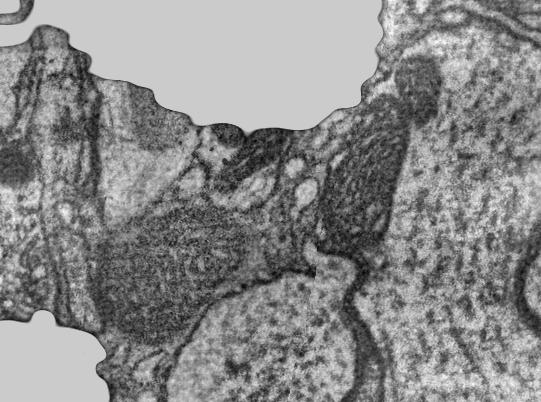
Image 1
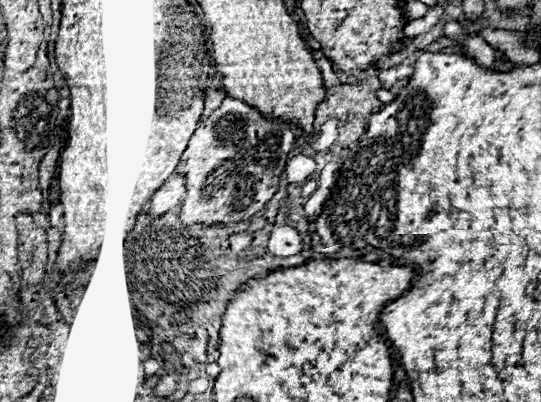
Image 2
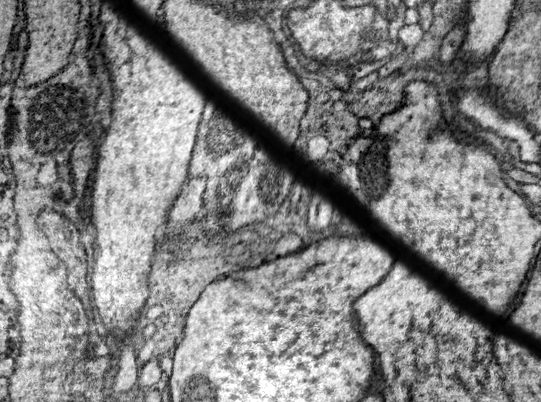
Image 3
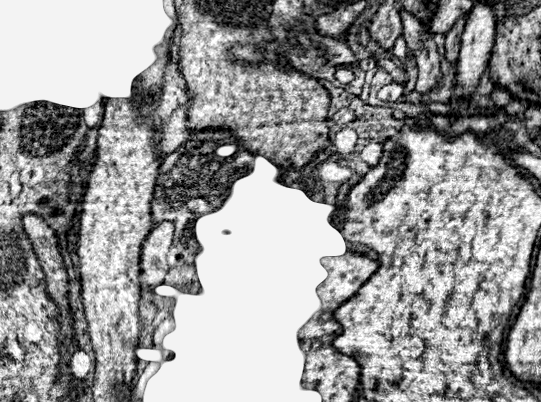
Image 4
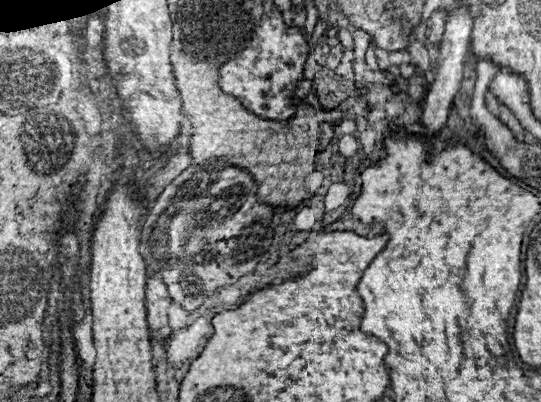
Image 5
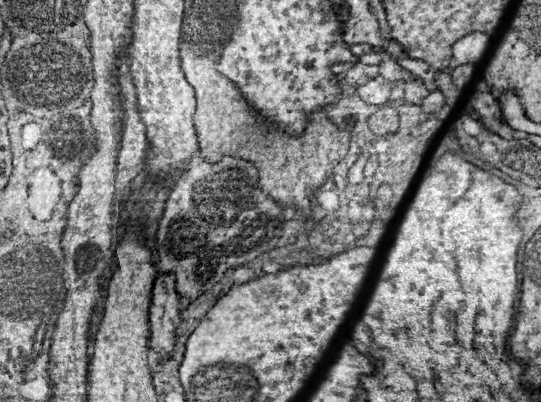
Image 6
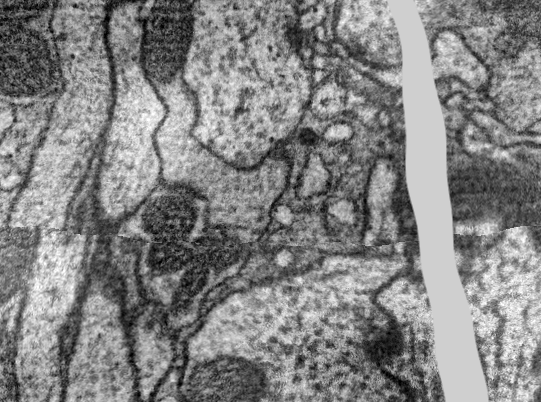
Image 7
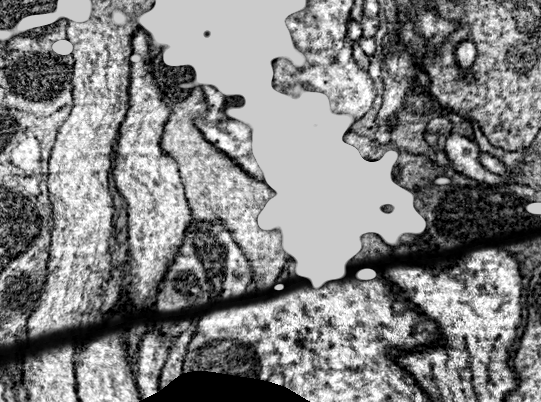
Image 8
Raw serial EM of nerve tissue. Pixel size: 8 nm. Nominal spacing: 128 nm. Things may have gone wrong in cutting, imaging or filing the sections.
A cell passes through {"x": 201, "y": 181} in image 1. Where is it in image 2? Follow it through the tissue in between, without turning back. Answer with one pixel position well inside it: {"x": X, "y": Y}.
{"x": 168, "y": 195}

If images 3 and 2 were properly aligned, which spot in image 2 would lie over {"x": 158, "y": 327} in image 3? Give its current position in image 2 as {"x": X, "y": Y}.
{"x": 194, "y": 334}

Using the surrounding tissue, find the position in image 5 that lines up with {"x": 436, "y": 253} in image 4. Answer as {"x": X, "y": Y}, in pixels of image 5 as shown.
{"x": 432, "y": 240}

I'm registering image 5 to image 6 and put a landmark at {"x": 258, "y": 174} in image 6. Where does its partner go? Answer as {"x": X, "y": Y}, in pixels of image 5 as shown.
{"x": 247, "y": 197}

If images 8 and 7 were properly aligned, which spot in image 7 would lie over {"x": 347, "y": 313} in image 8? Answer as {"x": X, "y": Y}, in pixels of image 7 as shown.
{"x": 355, "y": 337}

